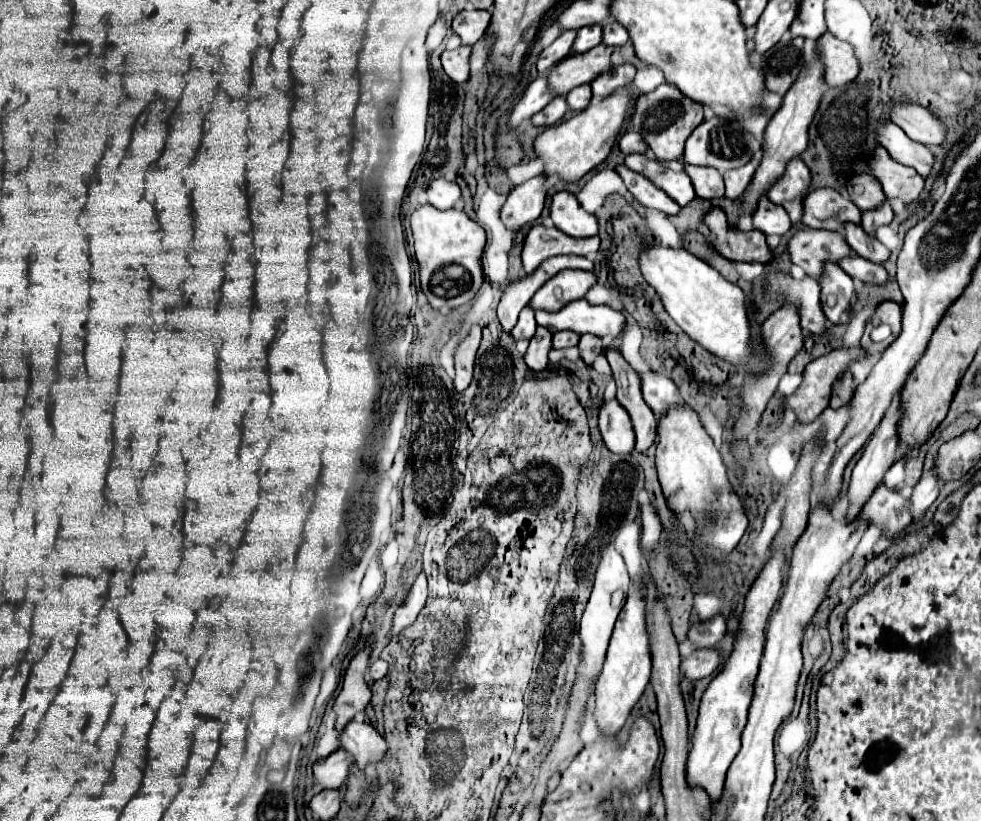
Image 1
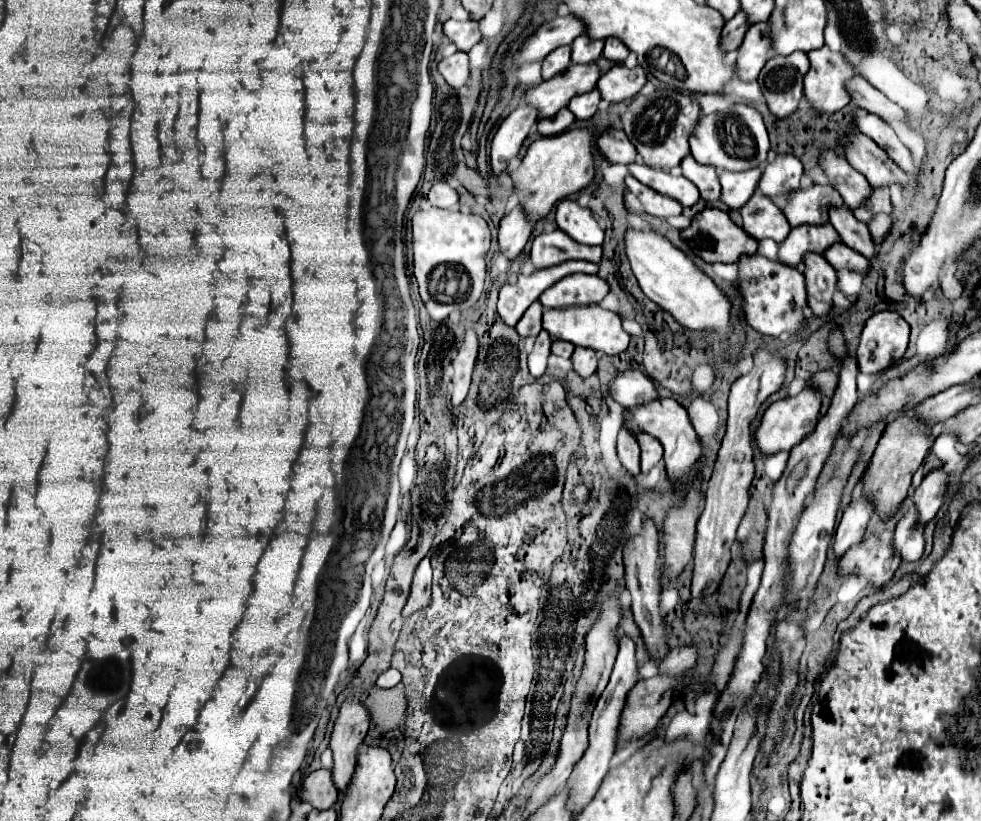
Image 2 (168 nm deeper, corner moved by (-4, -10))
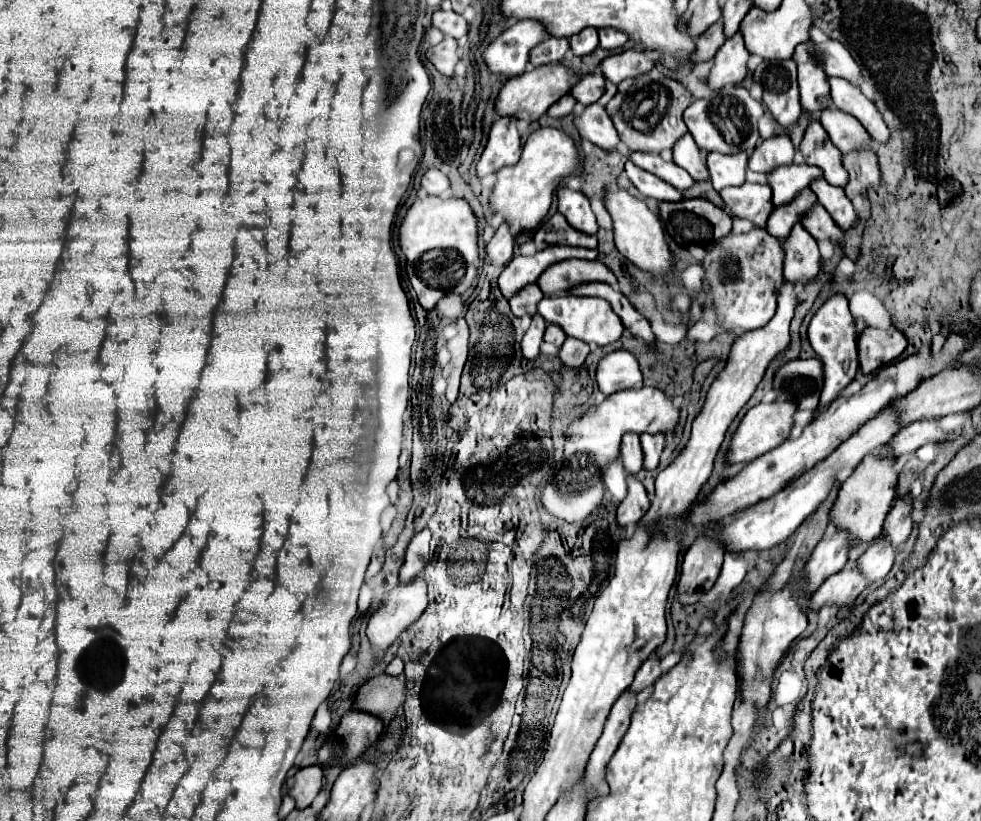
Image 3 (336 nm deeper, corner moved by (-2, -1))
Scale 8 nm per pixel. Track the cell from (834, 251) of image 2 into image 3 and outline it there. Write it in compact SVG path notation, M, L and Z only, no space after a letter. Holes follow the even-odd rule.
M815 205L805 217L803 217L803 227L815 237L815 239L831 239L835 243L843 241L843 231L835 225L831 215L821 205Z

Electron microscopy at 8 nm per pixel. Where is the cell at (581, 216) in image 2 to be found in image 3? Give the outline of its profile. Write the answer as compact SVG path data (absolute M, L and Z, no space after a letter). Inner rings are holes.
M561 187L557 191L557 205L559 205L559 213L565 215L565 219L569 221L571 227L575 227L577 231L587 233L587 235L597 233L599 227L595 221L595 213L589 205L589 199L581 191Z

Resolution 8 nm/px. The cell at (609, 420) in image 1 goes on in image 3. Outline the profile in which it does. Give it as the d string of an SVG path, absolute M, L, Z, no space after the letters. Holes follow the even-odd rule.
M627 433L623 435L621 441L621 453L619 459L623 461L625 469L629 473L639 473L643 467L643 451L641 451L641 443L639 443L639 435L637 433Z

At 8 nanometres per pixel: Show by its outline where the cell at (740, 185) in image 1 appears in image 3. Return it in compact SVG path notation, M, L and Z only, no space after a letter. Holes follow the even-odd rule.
M709 153L707 167L709 167L711 183L715 191L721 191L731 185L743 185L745 171L747 171L747 159L749 159L747 153L737 153L737 155Z

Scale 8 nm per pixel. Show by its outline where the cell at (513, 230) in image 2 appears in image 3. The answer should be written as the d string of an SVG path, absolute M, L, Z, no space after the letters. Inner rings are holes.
M503 223L493 239L487 243L487 257L493 265L507 265L513 259L513 247L515 247L515 233L511 231L509 223Z

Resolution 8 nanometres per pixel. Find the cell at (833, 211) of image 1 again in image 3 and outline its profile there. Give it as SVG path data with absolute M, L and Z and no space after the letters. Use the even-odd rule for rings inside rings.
M789 165L779 167L767 175L769 185L773 189L773 205L781 207L791 203L803 189L811 185L811 181L821 179L823 171L813 165Z

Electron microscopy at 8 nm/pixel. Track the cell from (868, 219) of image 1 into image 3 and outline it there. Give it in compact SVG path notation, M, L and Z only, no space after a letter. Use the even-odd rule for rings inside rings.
M857 151L843 155L843 165L849 171L849 183L845 187L849 199L865 193L869 187L881 185L881 171L877 155L873 151Z

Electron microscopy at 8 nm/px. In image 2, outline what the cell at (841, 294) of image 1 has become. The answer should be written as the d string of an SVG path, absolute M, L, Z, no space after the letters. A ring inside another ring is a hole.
M807 252L803 256L803 276L805 276L805 290L807 290L807 304L815 316L825 316L833 306L833 292L835 292L835 268L815 252Z

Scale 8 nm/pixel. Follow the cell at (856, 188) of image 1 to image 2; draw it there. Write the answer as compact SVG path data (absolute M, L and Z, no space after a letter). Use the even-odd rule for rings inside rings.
M825 150L819 156L819 166L825 172L825 176L829 178L831 186L841 194L843 202L851 210L855 210L869 198L869 194L871 194L869 182L865 180L863 174L859 174L855 168L851 168L845 158L837 156L831 150Z

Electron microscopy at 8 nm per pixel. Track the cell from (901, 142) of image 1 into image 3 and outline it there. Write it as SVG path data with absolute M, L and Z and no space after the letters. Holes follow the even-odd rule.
M829 77L829 81L831 101L837 105L837 109L853 115L877 143L887 143L891 139L891 131L885 125L877 107L861 93L861 89L839 77Z

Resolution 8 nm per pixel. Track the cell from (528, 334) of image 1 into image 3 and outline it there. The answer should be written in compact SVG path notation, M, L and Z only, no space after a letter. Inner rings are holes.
M529 285L525 287L523 291L519 291L511 301L511 311L517 315L517 317L523 317L523 315L529 315L533 317L537 313L537 303L543 299L545 295L541 293L541 289L537 285Z

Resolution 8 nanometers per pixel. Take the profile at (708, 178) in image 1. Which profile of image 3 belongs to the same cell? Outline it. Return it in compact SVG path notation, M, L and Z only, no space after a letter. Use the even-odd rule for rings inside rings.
M683 135L673 147L673 161L683 167L695 181L709 181L707 175L707 153L695 147L691 135Z

